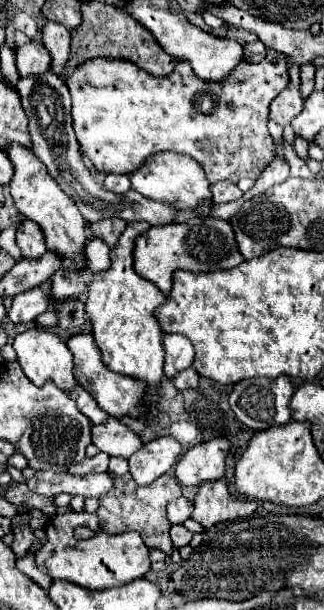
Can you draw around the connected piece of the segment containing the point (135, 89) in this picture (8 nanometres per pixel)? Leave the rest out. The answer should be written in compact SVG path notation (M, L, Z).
M95 58L85 60L73 74L67 76L67 86L73 98L73 128L81 144L81 152L105 174L129 174L143 160L157 152L177 152L195 158L211 184L219 180L239 182L241 178L257 180L265 166L273 160L273 140L267 130L269 106L273 98L289 84L285 62L239 62L223 80L199 80L191 72L191 64L177 60L175 70L165 78L155 78L131 64L129 60Z

